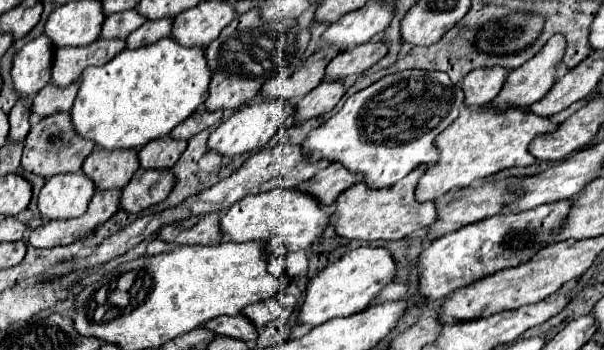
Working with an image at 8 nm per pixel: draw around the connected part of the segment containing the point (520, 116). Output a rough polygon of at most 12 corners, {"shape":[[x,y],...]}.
{"shape":[[483,107],[435,137],[439,159],[417,183],[419,203],[509,167],[553,119]]}

